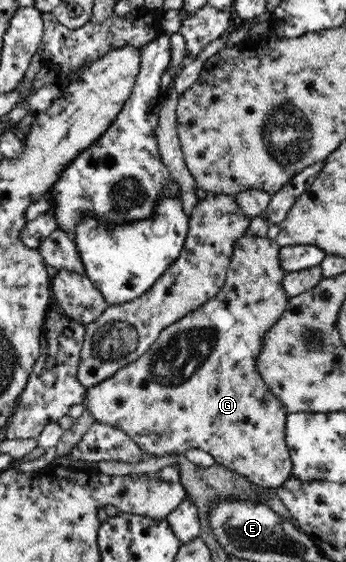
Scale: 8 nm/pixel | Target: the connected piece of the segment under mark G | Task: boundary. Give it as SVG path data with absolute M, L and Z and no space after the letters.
M247 231L236 239L232 247L232 254L228 270L226 271L226 280L223 287L219 290L214 298L206 301L197 309L191 310L185 317L179 319L175 323L168 325L151 345L149 349L140 355L134 362L123 366L116 371L111 377L105 379L95 385L93 388L87 388L87 399L84 406L87 411L95 418L95 422L109 425L121 429L127 433L136 445L144 452L145 457L162 457L165 455L181 455L186 454L191 449L199 449L209 453L215 462L232 469L235 473L244 475L251 483L263 488L276 488L283 485L292 473L292 462L290 459L290 450L286 445L286 429L287 429L287 409L277 400L275 396L269 394L267 386L263 378L256 372L256 357L259 355L263 345L264 333L281 317L283 310L287 307L289 296L283 289L282 277L286 271L280 266L279 259L280 245L276 240L270 238L259 237Z

